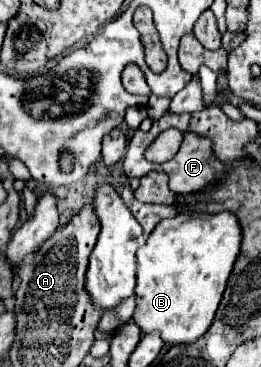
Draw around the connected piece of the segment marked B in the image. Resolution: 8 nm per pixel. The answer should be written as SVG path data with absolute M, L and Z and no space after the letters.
M231 212L221 214L179 214L177 218L167 218L159 222L155 230L149 234L145 246L137 250L137 308L135 308L135 322L139 328L151 328L161 332L165 344L183 344L195 342L213 322L215 310L223 296L227 278L233 270L233 264L239 254L241 242L241 228L237 218Z

